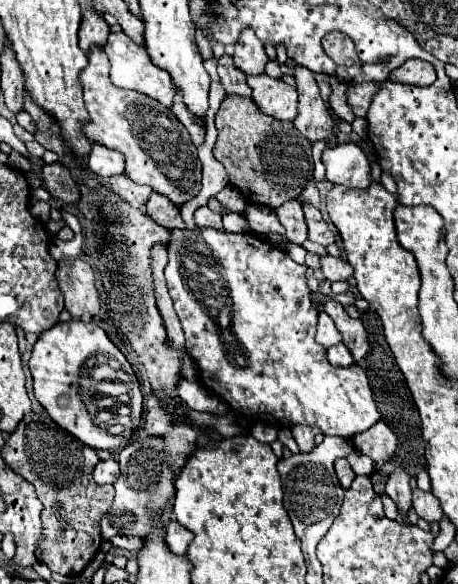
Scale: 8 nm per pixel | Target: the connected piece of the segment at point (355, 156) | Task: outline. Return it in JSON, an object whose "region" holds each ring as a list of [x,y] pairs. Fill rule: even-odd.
{"region":[[[339,144],[323,150],[327,180],[347,188],[367,188],[371,184],[371,166],[363,150],[355,144]]]}

